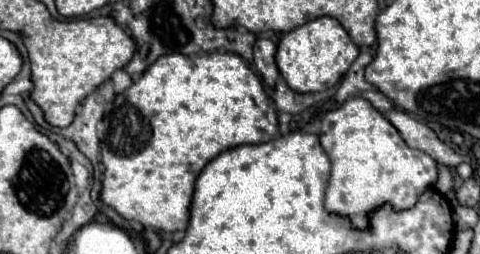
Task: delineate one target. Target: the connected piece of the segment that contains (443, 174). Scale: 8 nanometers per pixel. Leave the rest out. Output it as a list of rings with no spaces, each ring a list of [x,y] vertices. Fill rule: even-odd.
[[[437,164],[437,182],[435,182],[435,190],[441,194],[447,194],[453,190],[453,174],[445,164]]]

